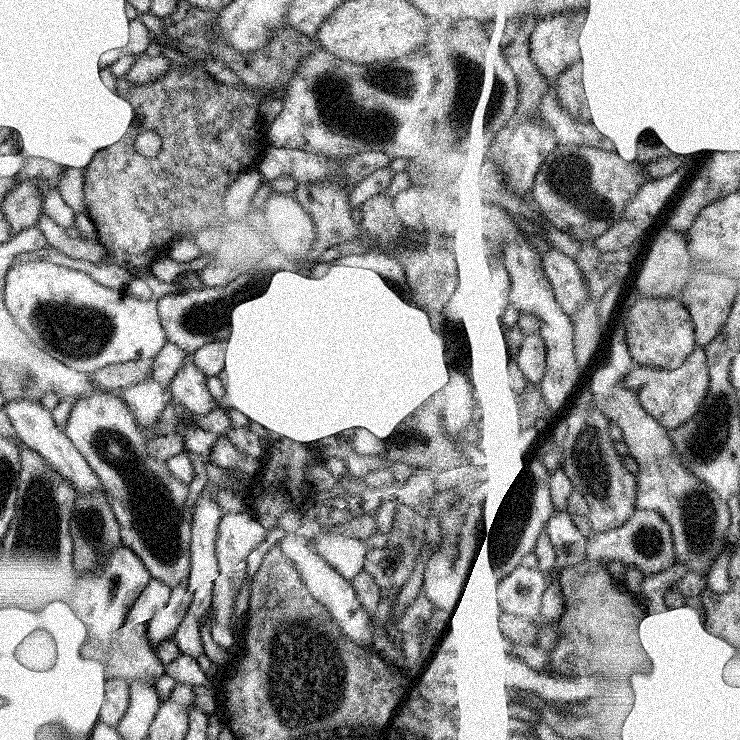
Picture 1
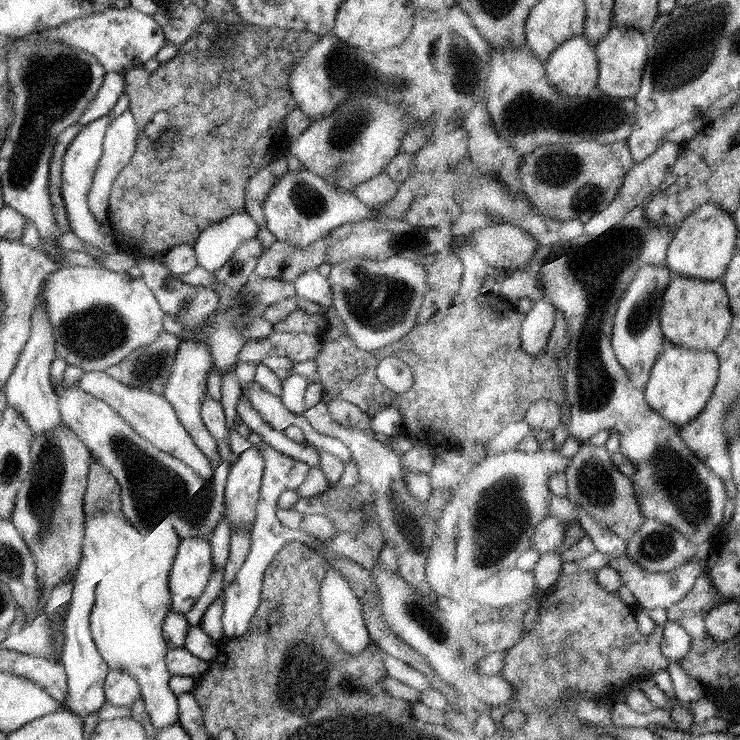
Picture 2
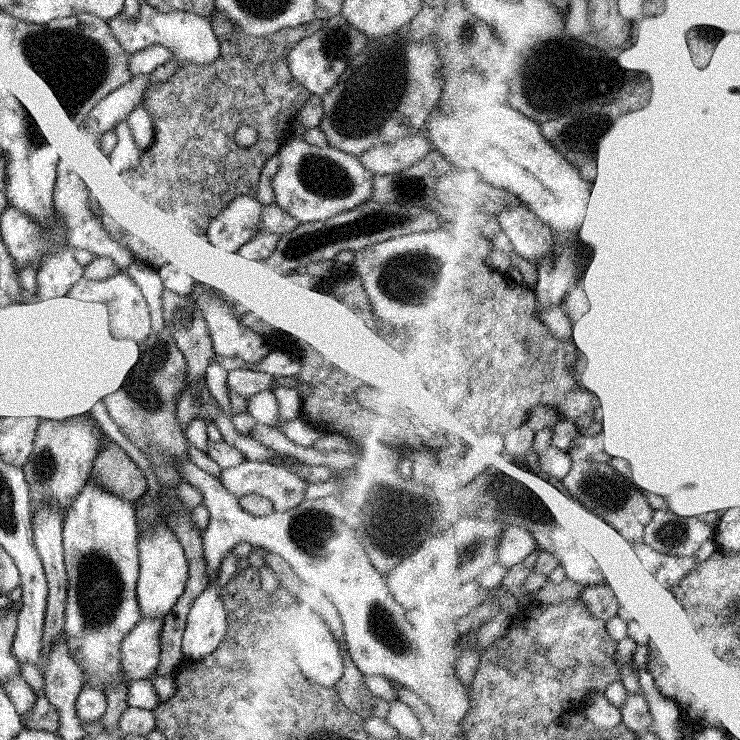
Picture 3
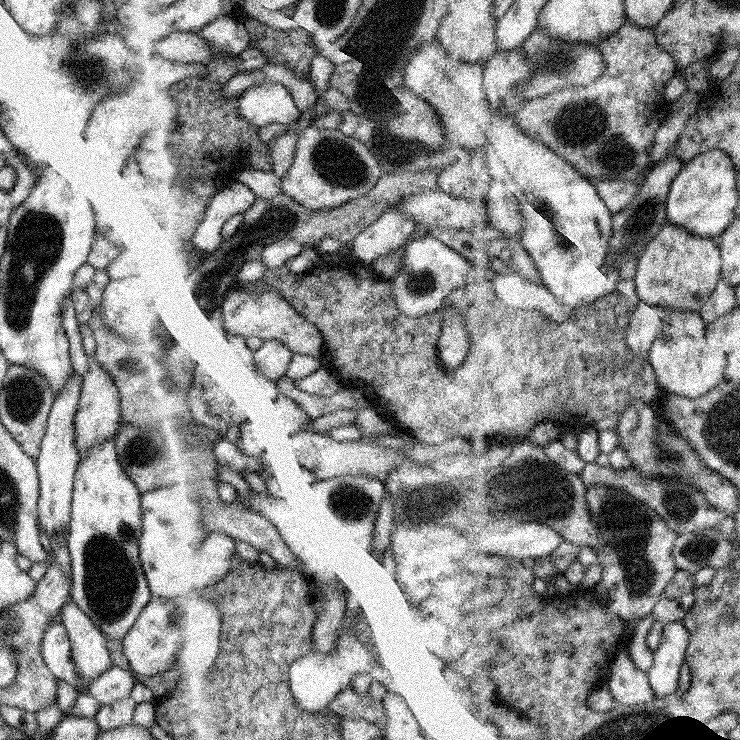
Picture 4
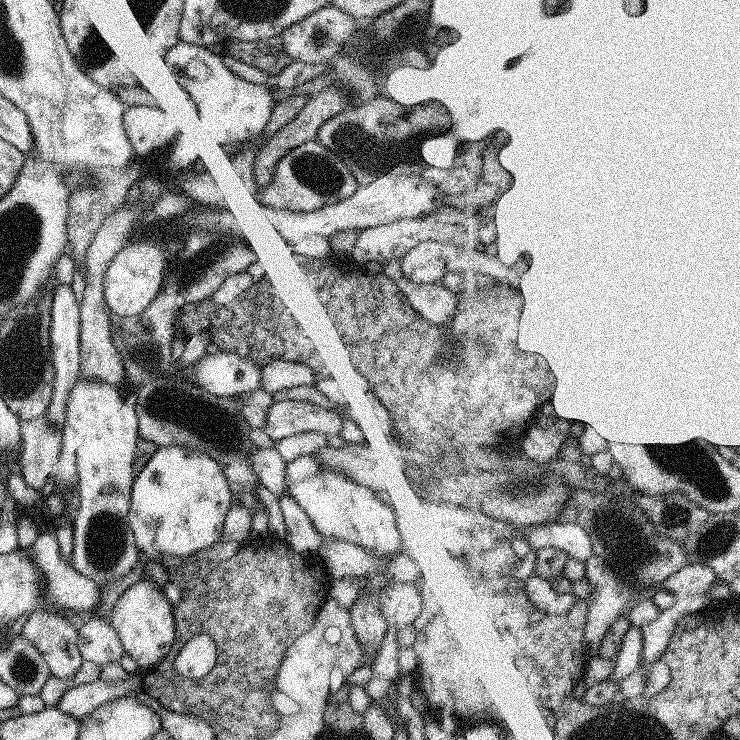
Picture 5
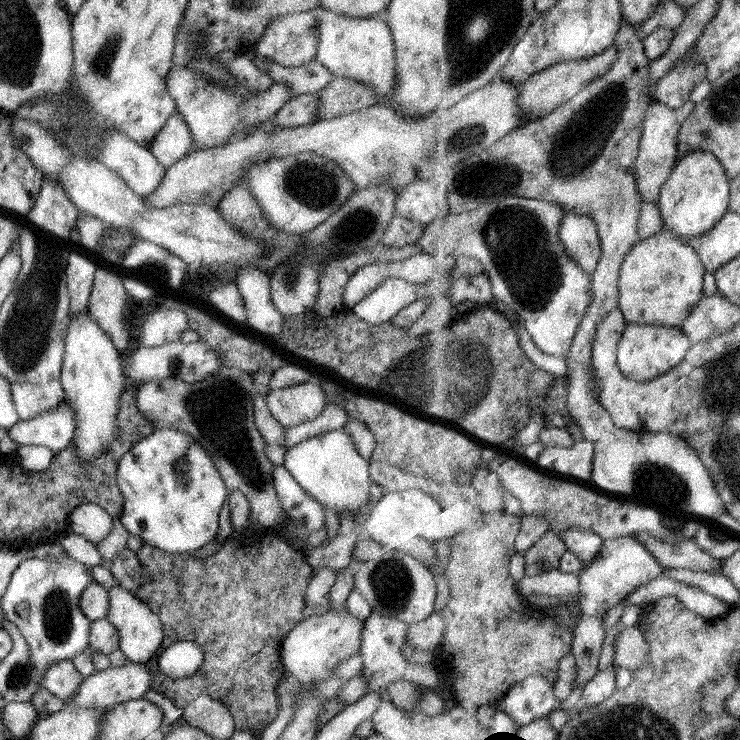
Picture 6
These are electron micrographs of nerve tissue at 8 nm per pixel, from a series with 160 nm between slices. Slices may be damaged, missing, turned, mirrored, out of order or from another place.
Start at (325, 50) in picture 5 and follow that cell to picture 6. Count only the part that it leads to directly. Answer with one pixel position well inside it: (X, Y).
(292, 40)

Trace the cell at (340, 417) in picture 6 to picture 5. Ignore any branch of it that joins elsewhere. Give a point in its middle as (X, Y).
(302, 444)

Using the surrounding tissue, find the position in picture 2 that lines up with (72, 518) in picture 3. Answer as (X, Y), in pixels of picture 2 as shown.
(73, 506)

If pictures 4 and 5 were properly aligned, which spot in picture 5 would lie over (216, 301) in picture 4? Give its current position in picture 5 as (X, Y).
(176, 323)

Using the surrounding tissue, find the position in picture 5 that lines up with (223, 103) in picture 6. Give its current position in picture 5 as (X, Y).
(233, 89)

